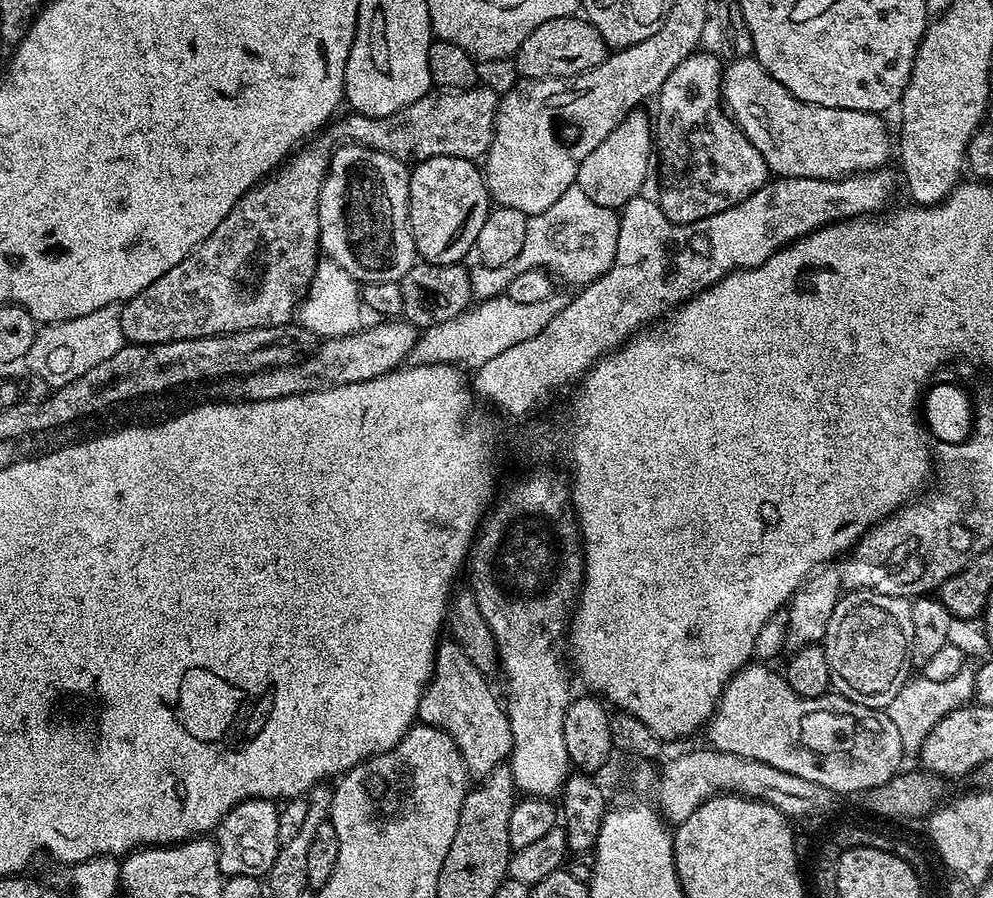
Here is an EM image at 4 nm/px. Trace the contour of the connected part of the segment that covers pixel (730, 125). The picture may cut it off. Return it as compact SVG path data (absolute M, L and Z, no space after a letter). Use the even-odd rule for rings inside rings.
M697 50L691 52L682 62L678 62L678 66L674 66L674 70L670 70L670 78L666 78L666 82L662 82L658 93L658 101L660 100L660 113L654 116L654 152L660 156L660 168L664 173L660 176L660 196L658 195L658 203L660 212L666 214L666 218L670 218L670 222L675 224L693 224L699 220L710 218L714 214L722 214L726 210L730 210L734 206L738 206L738 202L742 202L746 198L750 198L750 194L754 194L763 184L769 183L770 173L768 163L762 158L762 154L756 149L746 138L746 134L736 127L736 121L726 111L725 105L722 103L722 63L716 56L711 56L705 50Z

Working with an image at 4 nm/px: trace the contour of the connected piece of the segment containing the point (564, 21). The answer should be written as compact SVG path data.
M573 14L563 16L562 18L554 18L550 22L542 22L542 26L538 26L538 30L534 30L534 34L530 34L526 38L526 42L522 42L522 46L514 53L514 61L516 60L516 68L521 73L521 77L529 80L545 80L551 76L577 76L580 72L590 70L594 66L598 66L609 55L610 48L604 43L603 36L592 24L579 15Z

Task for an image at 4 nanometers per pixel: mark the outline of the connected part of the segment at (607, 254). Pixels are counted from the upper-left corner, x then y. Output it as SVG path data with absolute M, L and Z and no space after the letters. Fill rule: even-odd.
M573 186L558 198L558 202L554 202L554 206L537 216L528 217L526 239L522 242L518 258L512 262L512 268L548 269L572 284L585 286L612 267L619 233L620 212L615 208L598 206L594 198L586 195L586 190Z

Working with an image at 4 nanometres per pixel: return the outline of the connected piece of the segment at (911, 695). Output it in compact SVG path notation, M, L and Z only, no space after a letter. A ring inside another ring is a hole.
M965 666L954 678L946 678L946 682L930 682L923 678L909 679L908 683L898 690L898 698L890 702L886 709L890 722L894 722L898 734L901 735L905 753L917 755L925 744L934 727L955 708L963 708L973 699L976 686L976 674L971 667Z

